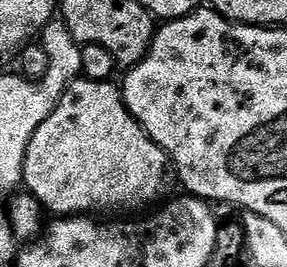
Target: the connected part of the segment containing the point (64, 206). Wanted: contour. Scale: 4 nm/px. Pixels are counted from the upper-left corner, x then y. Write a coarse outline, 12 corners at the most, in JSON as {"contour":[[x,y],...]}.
{"contour":[[78,77],[23,186],[56,217],[132,211],[170,160],[115,82]]}

